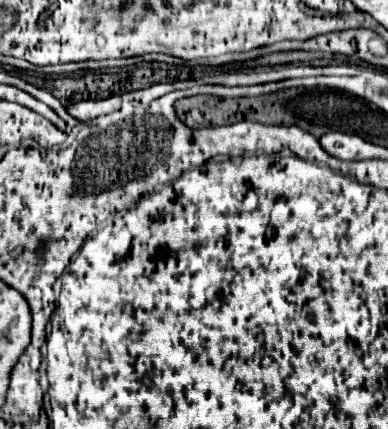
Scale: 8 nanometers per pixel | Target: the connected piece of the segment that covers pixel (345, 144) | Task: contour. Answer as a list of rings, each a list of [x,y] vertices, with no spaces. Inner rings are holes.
[[[328,132],[320,138],[320,144],[330,156],[336,156],[340,160],[364,160],[364,140],[356,134]]]

